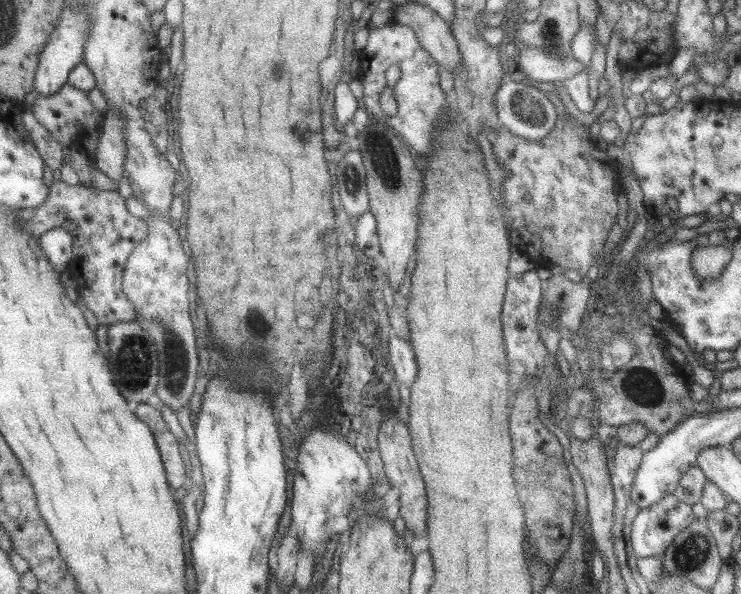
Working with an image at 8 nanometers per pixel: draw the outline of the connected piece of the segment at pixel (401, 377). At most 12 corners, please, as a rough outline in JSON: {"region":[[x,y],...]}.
{"region":[[389,334],[388,362],[407,388],[417,374],[410,342]]}

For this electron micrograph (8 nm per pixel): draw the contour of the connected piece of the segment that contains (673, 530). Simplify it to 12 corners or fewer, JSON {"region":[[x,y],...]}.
{"region":[[665,495],[639,509],[629,534],[636,557],[660,557],[696,517]]}

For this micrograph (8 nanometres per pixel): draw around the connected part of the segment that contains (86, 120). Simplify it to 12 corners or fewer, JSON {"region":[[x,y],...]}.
{"region":[[67,83],[37,96],[38,121],[92,187],[105,113]]}

